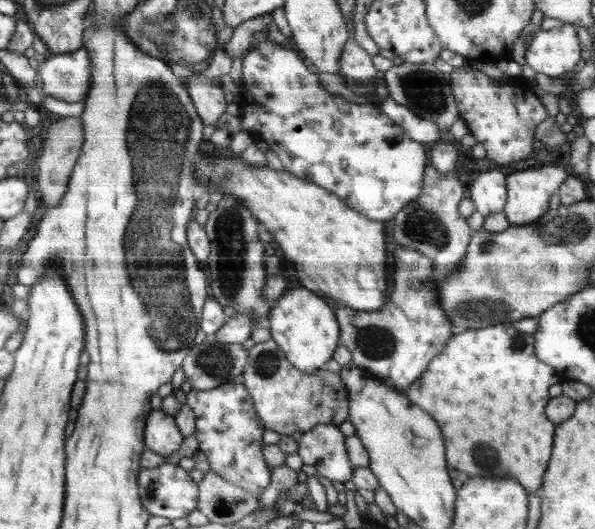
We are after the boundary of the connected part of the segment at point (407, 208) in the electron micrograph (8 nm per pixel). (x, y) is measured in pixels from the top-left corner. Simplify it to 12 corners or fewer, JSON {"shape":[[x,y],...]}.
{"shape":[[426,159],[419,196],[396,214],[392,236],[458,271],[472,238],[458,213],[467,189]]}

